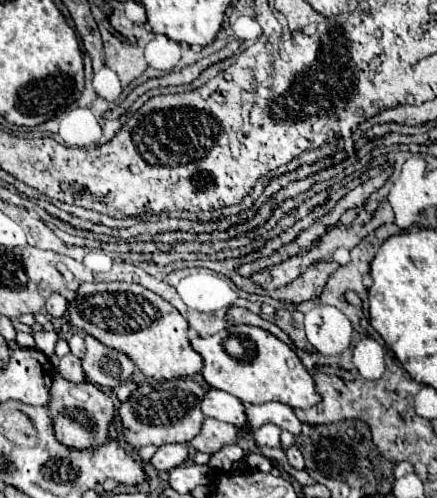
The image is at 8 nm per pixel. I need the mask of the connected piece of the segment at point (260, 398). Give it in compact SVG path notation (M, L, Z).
M233 325L205 339L191 339L191 347L205 361L201 375L209 383L209 387L227 391L235 395L241 403L279 401L289 407L309 409L321 401L315 391L313 379L301 365L299 357L283 341L259 327Z

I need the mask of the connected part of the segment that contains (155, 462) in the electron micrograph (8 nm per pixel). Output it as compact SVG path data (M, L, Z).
M173 443L173 445L163 445L155 451L155 455L151 457L151 465L157 469L157 471L169 471L181 463L185 463L187 459L187 445L179 445L179 443Z

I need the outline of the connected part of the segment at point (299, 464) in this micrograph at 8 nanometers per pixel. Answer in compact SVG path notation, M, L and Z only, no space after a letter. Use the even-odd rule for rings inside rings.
M293 445L293 447L289 447L287 451L285 451L285 455L287 455L287 461L289 461L289 465L293 467L293 469L305 469L305 463L303 463L303 455L301 455L301 451Z

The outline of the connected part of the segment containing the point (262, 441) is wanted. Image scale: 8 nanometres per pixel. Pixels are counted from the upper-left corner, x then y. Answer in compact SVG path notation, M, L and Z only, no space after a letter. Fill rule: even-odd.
M263 425L261 429L255 431L255 441L257 441L257 445L281 447L281 443L279 443L279 433L281 433L281 429L279 429L277 425Z

